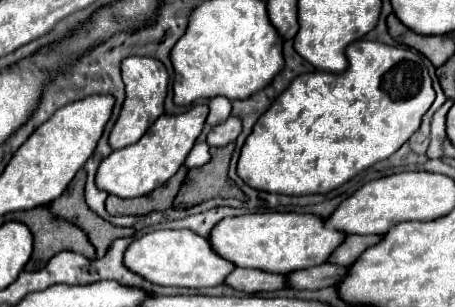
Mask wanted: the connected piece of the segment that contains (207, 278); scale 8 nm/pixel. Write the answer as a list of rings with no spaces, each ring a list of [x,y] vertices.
[[[160,229],[136,239],[126,255],[124,263],[134,273],[146,277],[156,285],[174,285],[174,287],[216,287],[226,281],[226,277],[236,269],[232,261],[226,261],[222,255],[214,253],[208,237],[198,235],[190,229]]]

